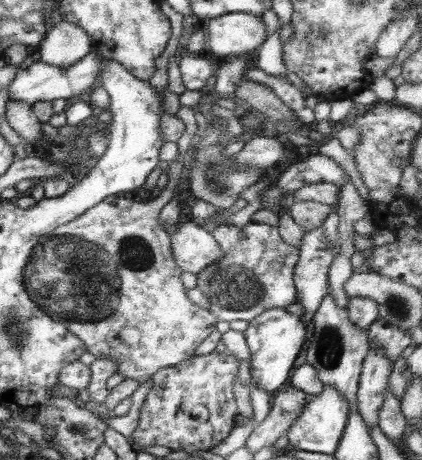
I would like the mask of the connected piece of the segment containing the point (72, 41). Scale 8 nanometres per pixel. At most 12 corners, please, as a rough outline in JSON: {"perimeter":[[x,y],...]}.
{"perimeter":[[51,24],[36,47],[37,59],[59,69],[92,50],[79,25]]}

